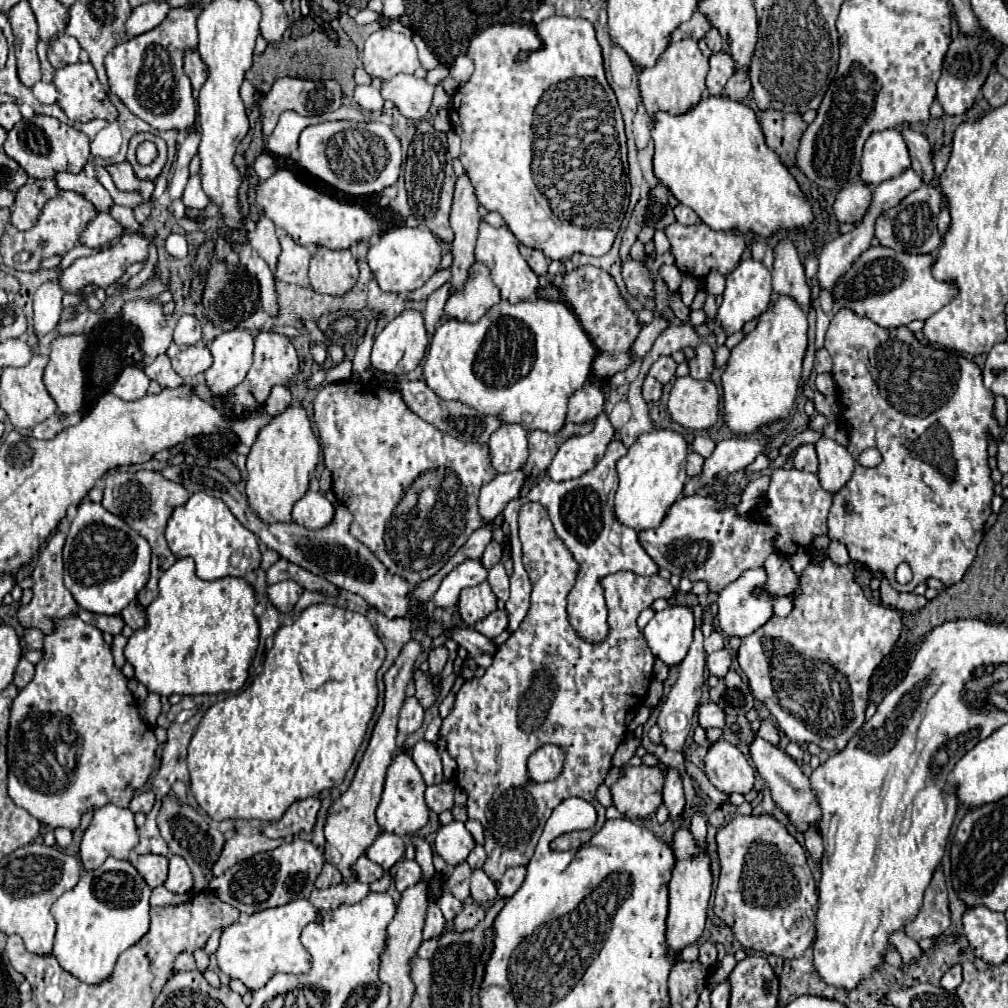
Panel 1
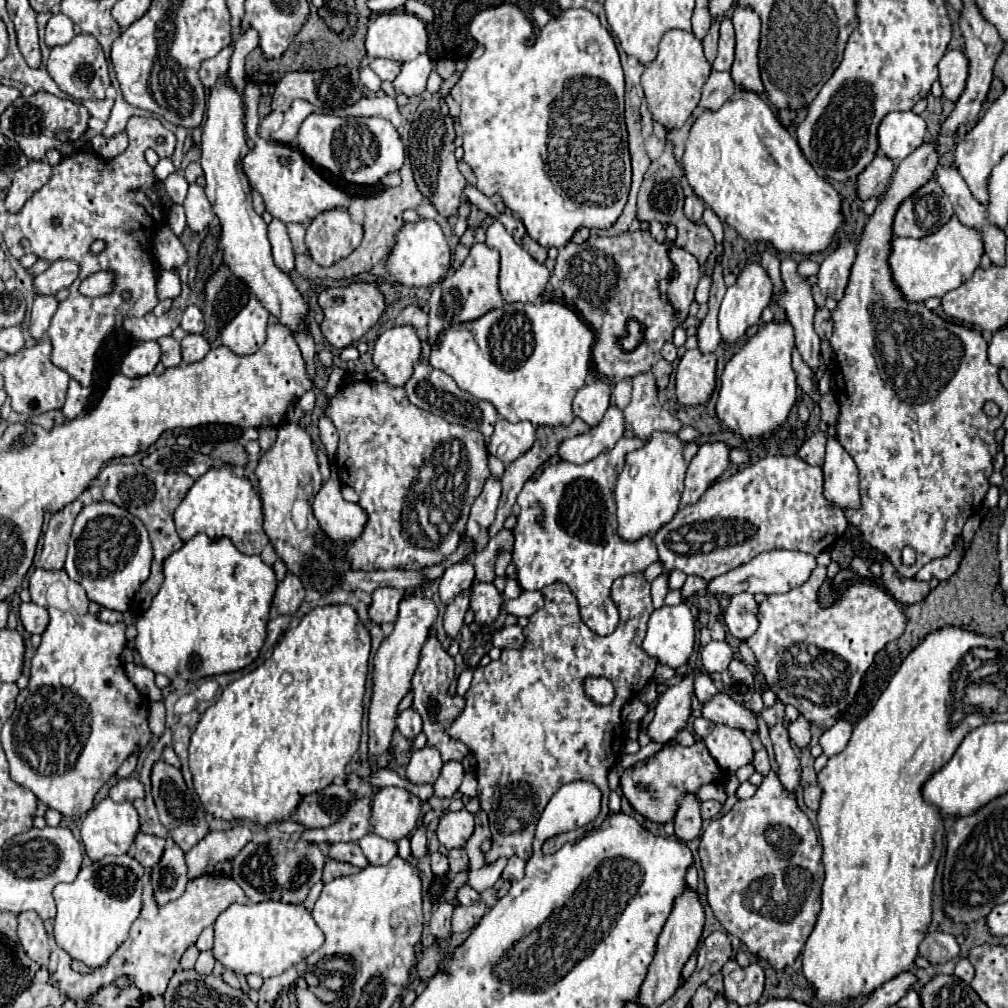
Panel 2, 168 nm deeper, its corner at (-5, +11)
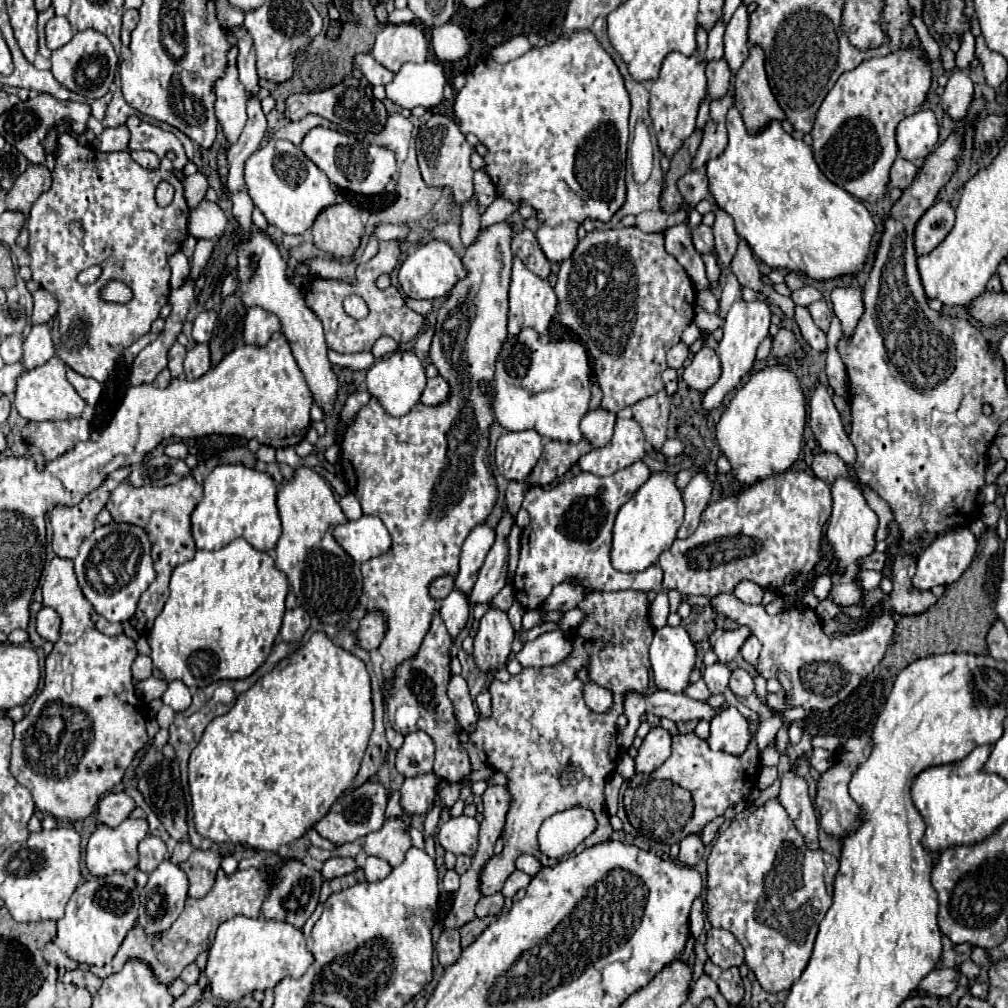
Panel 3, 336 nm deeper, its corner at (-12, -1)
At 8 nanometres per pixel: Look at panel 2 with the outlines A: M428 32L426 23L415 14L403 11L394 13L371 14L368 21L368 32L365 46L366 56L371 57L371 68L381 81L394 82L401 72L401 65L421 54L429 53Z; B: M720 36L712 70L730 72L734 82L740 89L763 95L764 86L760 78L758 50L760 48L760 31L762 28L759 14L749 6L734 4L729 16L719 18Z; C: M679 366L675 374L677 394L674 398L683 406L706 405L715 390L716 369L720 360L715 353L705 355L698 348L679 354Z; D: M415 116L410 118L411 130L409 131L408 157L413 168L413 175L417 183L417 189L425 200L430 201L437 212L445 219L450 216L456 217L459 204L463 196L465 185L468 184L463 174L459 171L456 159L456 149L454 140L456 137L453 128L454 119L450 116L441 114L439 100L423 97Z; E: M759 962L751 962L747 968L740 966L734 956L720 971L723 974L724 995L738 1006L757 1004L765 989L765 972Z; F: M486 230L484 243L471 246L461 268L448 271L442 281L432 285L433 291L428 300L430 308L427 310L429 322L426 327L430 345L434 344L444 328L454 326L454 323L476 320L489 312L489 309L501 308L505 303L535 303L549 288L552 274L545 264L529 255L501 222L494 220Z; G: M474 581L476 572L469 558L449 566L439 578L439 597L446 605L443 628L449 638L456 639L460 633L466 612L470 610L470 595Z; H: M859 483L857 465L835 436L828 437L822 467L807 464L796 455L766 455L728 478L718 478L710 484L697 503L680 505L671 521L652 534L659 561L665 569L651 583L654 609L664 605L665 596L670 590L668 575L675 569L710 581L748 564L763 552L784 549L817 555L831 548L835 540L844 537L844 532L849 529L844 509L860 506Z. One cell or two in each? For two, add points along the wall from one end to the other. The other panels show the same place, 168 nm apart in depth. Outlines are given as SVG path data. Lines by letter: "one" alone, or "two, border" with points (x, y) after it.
A: two, border (372, 59), (384, 57), (396, 61), (400, 65)
B: two, border (729, 16), (735, 36), (734, 54), (730, 71)
C: one
D: one
E: one
F: two, border (483, 243), (493, 248), (499, 255), (497, 284), (501, 296), (506, 302)
G: two, border (470, 589), (461, 591), (446, 605)
H: two, border (822, 467), (823, 493), (828, 499), (843, 509)

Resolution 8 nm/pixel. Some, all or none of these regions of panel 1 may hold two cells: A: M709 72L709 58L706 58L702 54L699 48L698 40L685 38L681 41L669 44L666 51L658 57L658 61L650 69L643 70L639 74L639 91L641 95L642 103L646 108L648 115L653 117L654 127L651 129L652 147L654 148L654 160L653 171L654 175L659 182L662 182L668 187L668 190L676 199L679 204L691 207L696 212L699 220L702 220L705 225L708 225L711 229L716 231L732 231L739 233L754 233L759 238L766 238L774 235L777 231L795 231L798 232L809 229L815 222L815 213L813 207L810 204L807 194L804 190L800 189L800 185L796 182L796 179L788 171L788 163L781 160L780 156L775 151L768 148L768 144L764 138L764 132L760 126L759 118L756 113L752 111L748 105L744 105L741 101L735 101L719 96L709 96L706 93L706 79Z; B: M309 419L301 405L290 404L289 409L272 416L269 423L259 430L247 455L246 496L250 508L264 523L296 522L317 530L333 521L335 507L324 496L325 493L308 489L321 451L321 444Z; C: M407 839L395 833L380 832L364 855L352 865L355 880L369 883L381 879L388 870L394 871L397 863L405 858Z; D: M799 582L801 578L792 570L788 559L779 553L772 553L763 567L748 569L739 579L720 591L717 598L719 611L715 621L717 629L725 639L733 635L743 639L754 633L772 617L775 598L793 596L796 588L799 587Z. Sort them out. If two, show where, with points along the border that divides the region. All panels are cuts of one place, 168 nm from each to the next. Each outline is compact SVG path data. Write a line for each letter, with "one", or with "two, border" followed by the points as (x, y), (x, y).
A: two, border (706, 93), (693, 107), (681, 114), (675, 115), (666, 111), (658, 111), (652, 116)
B: two, border (308, 489), (292, 507), (291, 518), (293, 521)
C: two, border (364, 855), (376, 863), (387, 871)
D: two, border (763, 567), (765, 581), (754, 588), (754, 593), (774, 598)

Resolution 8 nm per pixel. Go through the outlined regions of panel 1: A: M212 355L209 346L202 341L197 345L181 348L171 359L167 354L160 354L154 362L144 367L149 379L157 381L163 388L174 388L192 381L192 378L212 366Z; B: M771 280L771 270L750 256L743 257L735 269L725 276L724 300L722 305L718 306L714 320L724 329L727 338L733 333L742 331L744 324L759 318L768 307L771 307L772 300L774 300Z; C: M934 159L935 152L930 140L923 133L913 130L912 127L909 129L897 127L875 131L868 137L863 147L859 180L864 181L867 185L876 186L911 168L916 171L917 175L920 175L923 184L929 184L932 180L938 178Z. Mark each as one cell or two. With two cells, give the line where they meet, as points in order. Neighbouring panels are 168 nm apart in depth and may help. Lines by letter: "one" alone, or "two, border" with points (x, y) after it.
A: two, border (171, 359), (171, 366), (187, 381)
B: one
C: two, border (901, 129), (900, 134), (907, 146), (911, 167)

